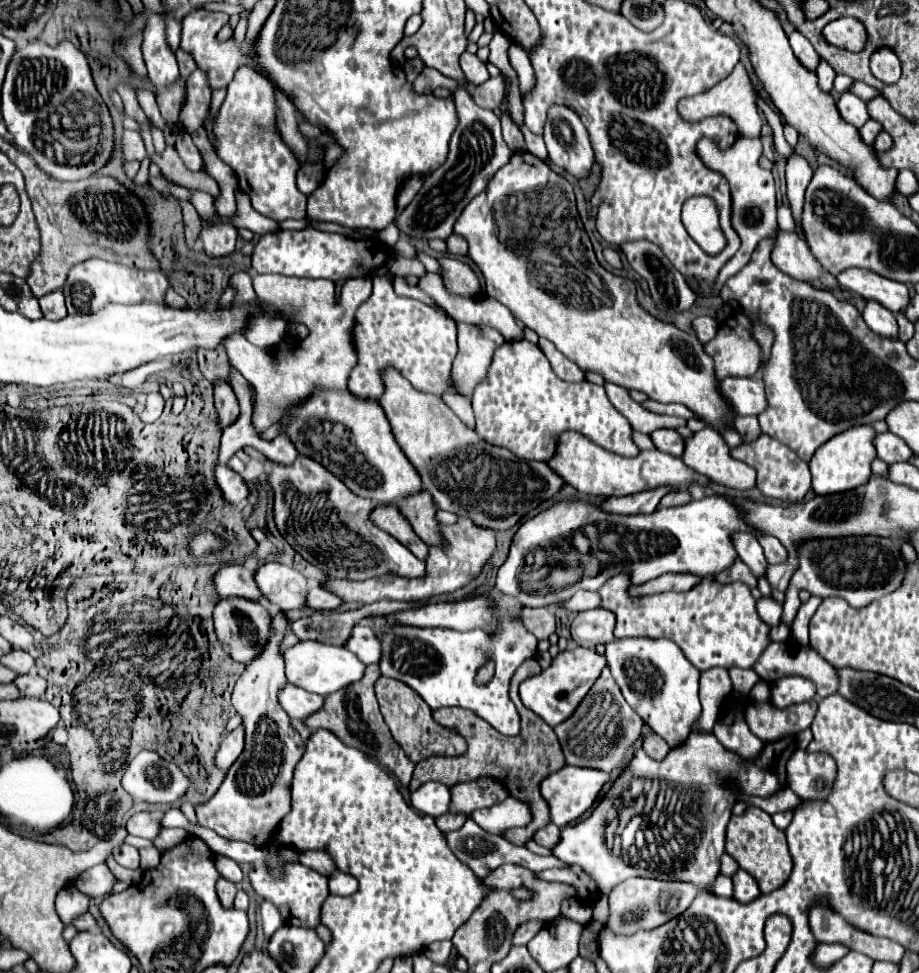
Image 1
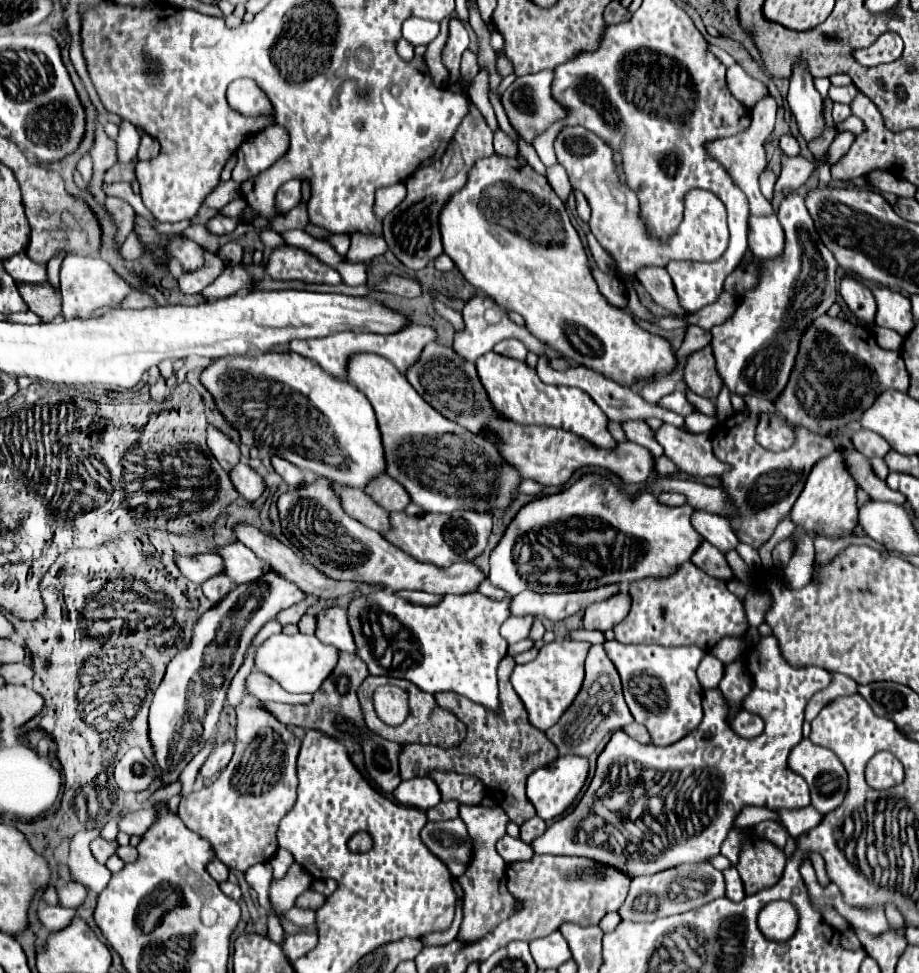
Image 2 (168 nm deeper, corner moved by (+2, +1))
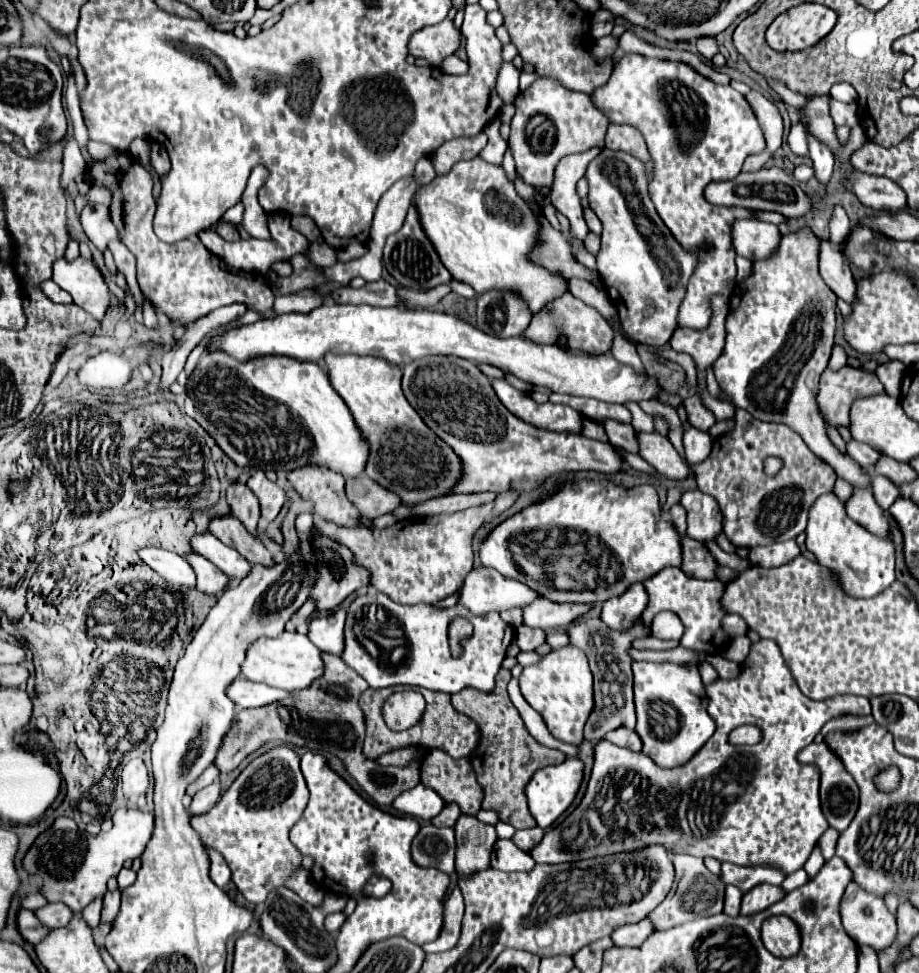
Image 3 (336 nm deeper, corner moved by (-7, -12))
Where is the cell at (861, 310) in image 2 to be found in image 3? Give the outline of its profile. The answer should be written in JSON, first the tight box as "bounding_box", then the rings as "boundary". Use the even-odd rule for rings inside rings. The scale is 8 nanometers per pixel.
{"bounding_box":[819,240,855,302],"boundary":[[[819,240],[819,276],[837,294],[837,298],[843,298],[845,302],[855,298],[855,278],[849,264],[827,240]]]}

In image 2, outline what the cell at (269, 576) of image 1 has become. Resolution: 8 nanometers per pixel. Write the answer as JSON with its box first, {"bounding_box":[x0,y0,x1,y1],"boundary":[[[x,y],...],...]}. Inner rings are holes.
{"bounding_box":[218,543,266,585],"boundary":[[[242,543],[226,545],[218,549],[218,553],[226,561],[226,575],[238,585],[260,581],[266,573],[266,561],[262,561],[252,549]]]}

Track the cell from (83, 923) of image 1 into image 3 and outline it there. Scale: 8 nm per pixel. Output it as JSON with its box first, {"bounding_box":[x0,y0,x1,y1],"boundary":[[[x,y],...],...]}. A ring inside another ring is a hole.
{"bounding_box":[17,910,49,946],"boundary":[[[19,910],[19,914],[17,914],[17,930],[23,936],[23,940],[33,944],[33,946],[39,940],[43,940],[45,934],[49,932],[45,926],[41,926],[41,922],[35,918],[35,914],[31,910]]]}

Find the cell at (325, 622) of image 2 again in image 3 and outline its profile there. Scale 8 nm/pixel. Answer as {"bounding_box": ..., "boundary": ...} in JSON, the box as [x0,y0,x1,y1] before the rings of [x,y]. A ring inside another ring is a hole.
{"bounding_box":[307,606,345,656],"boundary":[[[339,606],[337,610],[311,618],[307,638],[319,650],[339,656],[343,650],[343,626],[345,626],[345,608]]]}

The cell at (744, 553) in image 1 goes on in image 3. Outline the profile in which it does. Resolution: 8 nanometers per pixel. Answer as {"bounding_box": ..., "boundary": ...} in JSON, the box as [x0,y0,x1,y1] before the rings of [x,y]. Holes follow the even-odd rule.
{"bounding_box":[679,490,721,542],"boundary":[[[685,490],[679,502],[687,512],[687,536],[703,542],[715,540],[717,532],[721,532],[721,510],[713,496],[701,490]]]}

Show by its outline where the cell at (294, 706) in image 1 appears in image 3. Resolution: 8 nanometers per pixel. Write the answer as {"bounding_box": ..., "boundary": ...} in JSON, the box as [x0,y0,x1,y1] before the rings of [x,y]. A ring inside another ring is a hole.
{"bounding_box":[227,678,289,708],"boundary":[[[235,678],[227,688],[227,696],[241,708],[255,708],[255,706],[279,702],[279,698],[287,698],[287,694],[289,692],[285,690],[261,682],[251,682],[247,678]]]}

